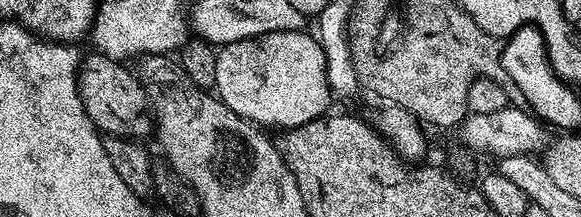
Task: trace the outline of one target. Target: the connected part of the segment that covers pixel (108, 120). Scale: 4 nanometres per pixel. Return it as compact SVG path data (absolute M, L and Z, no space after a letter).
M98 51L92 55L82 59L77 89L83 110L87 110L87 118L93 127L105 136L123 136L126 140L141 142L146 139L144 136L152 137L155 132L155 112L145 93L146 85L140 79L137 81L125 69L126 65L112 55Z

